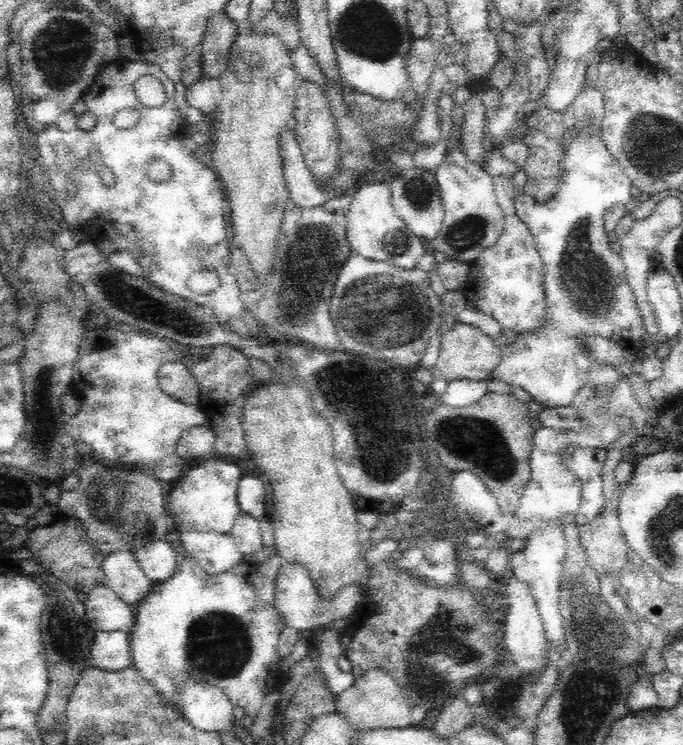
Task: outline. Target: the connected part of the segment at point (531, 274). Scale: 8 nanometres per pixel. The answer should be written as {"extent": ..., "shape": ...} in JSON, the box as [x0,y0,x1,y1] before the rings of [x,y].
{"extent":[462,175,546,334],"shape":[[[508,175],[493,177],[495,197],[504,213],[505,225],[503,234],[494,246],[481,252],[480,258],[470,263],[468,278],[462,288],[468,304],[484,314],[495,318],[501,329],[513,330],[522,334],[538,328],[546,318],[546,301],[544,301],[544,271],[539,251],[529,228],[518,218],[514,209],[514,197],[519,190]]]}

